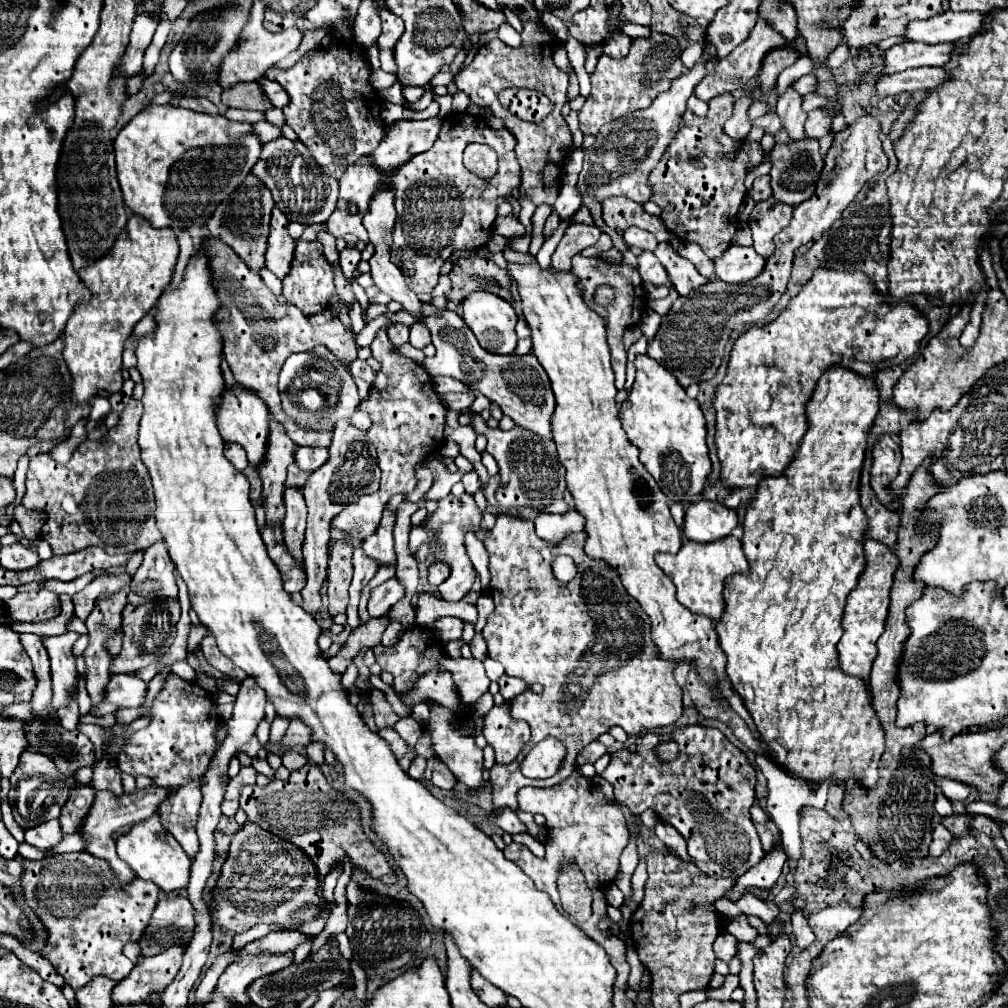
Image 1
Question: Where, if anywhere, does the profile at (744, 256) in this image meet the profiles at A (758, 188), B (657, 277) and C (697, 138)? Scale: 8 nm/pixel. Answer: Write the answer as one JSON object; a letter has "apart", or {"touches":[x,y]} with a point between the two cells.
{"A":"apart","B":"apart","C":{"touches":[723,253]}}

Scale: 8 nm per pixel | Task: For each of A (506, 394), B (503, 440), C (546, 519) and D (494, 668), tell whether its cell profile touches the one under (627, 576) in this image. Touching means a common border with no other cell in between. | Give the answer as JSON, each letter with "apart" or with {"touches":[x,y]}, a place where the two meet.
{"A":{"touches":[551,390]},"B":{"touches":[560,463]},"C":{"touches":[582,515]},"D":"apart"}

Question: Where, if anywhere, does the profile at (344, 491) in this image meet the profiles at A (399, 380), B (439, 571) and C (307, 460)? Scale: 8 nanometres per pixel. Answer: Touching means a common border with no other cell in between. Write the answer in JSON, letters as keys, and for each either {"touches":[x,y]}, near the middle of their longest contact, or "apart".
{"A":{"touches":[375,449]},"B":"apart","C":{"touches":[324,462]}}

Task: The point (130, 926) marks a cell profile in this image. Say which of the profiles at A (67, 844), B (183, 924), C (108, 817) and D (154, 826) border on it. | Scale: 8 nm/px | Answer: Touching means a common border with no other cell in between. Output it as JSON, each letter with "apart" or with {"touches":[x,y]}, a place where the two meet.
{"A":{"touches":[67,852]},"B":{"touches":[149,920]},"C":{"touches":[110,867]},"D":{"touches":[150,881]}}

